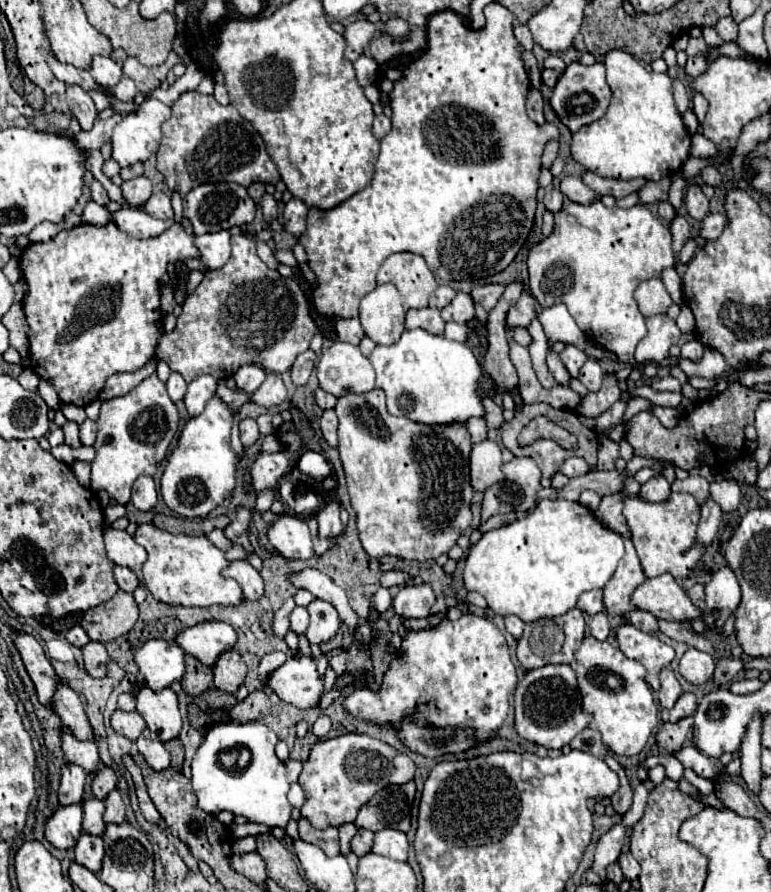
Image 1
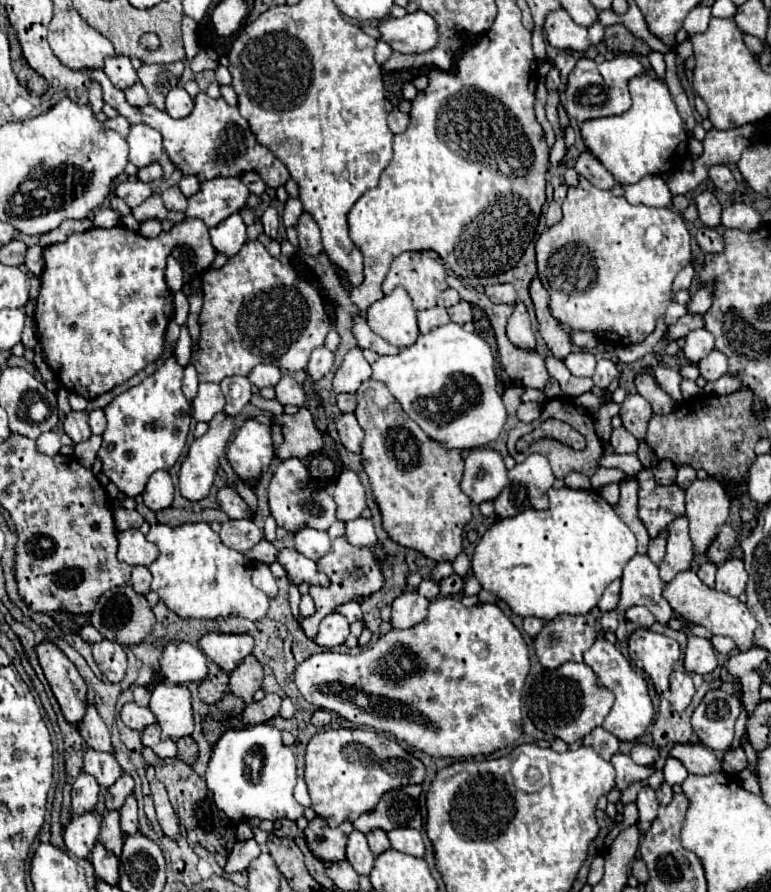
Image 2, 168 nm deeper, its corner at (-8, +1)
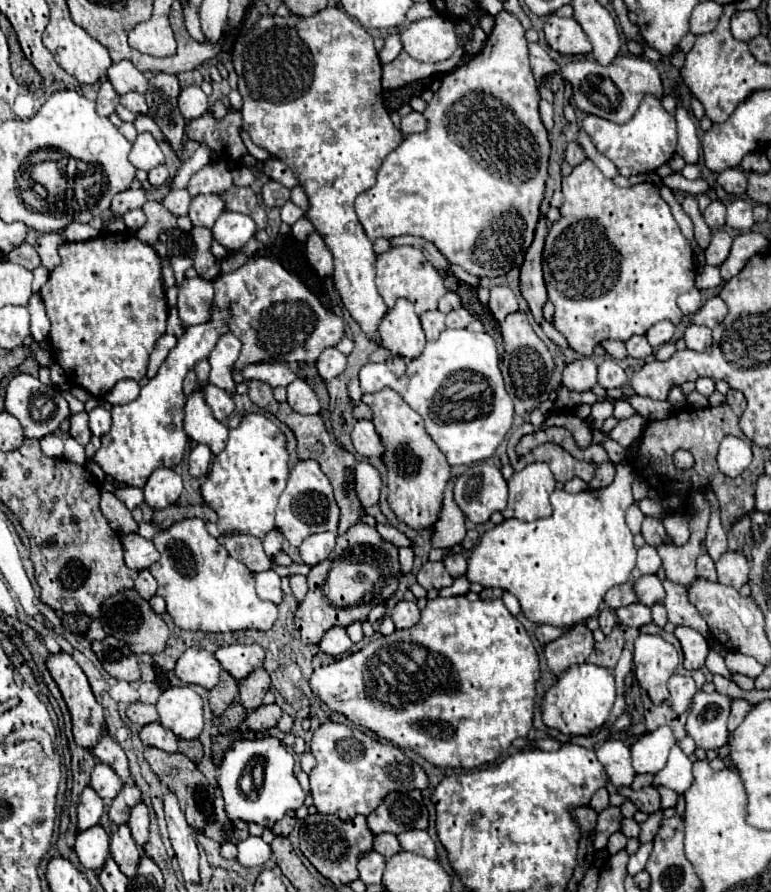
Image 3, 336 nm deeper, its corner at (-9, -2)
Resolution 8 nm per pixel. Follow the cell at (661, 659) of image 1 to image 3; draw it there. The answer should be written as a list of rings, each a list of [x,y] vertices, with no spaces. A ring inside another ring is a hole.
[[[640,635],[634,641],[634,673],[654,703],[668,699],[666,681],[676,671],[678,651],[660,635]]]

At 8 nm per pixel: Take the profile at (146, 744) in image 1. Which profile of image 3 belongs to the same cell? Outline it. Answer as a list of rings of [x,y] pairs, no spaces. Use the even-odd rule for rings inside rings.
[[[150,723],[144,725],[140,731],[140,739],[148,747],[162,749],[166,753],[176,753],[178,751],[178,739],[172,731],[166,731],[160,723]]]

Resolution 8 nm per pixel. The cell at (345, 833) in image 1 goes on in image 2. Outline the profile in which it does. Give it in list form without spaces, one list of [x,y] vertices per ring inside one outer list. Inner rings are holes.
[[[357,830],[351,832],[349,842],[347,842],[347,860],[353,864],[357,874],[369,876],[373,862],[375,862],[375,854],[369,850],[365,834],[361,834]]]

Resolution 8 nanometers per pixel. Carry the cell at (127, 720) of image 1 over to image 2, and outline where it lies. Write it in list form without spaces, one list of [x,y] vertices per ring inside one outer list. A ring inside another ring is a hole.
[[[129,702],[121,708],[121,720],[133,730],[143,730],[149,724],[155,724],[157,718],[149,708],[143,708],[143,706],[137,706],[135,702]]]

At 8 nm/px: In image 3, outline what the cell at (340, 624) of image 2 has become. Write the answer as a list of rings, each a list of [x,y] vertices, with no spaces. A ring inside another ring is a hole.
[[[332,627],[332,629],[326,631],[326,635],[324,635],[322,641],[318,643],[318,647],[320,647],[324,653],[328,653],[328,655],[338,657],[338,655],[350,651],[352,641],[350,641],[350,637],[346,635],[346,629],[344,629],[344,627]]]

